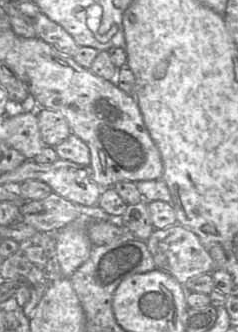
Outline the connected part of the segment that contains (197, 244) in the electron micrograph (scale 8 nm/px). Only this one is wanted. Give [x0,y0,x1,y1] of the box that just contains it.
[146,223,216,285]

